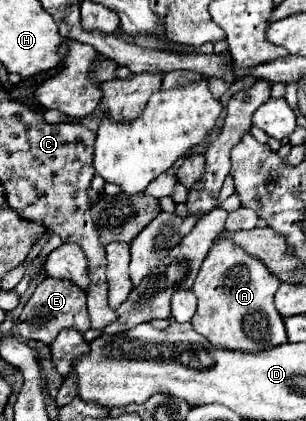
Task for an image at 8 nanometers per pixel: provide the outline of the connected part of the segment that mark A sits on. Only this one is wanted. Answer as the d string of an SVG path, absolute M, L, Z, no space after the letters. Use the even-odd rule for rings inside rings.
M221 236L213 242L193 282L197 314L191 324L209 342L229 350L257 350L283 344L287 342L283 318L273 306L273 294L279 284L277 276L261 260L247 254L227 236Z

